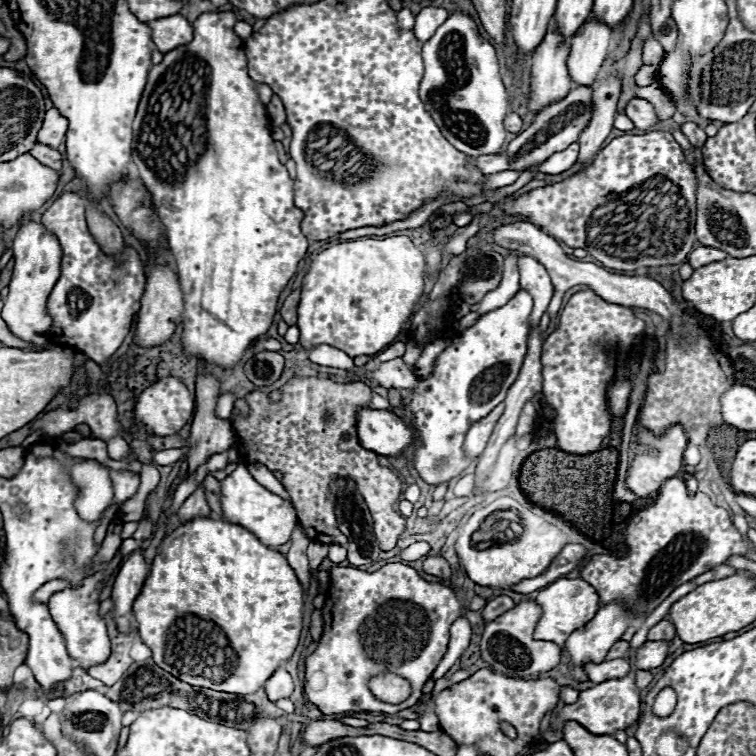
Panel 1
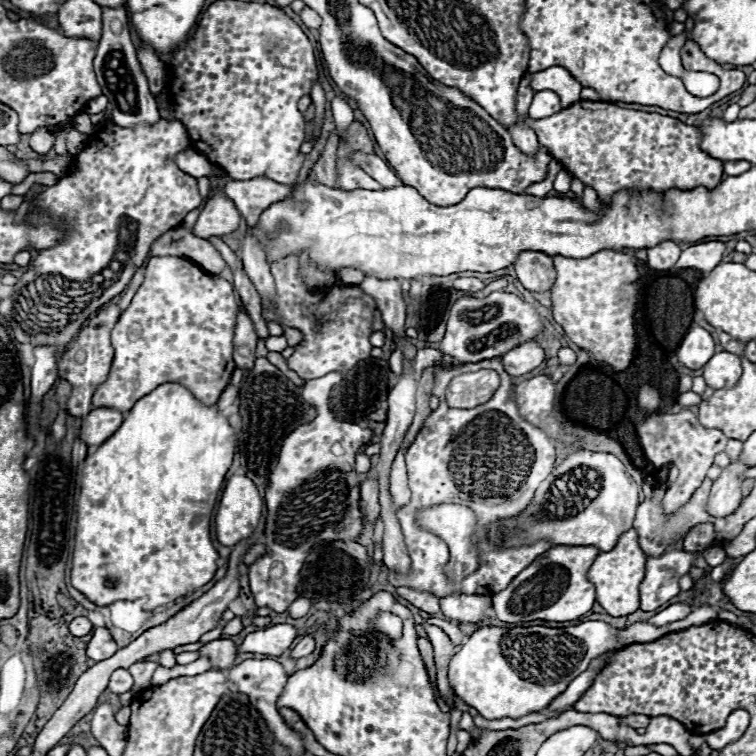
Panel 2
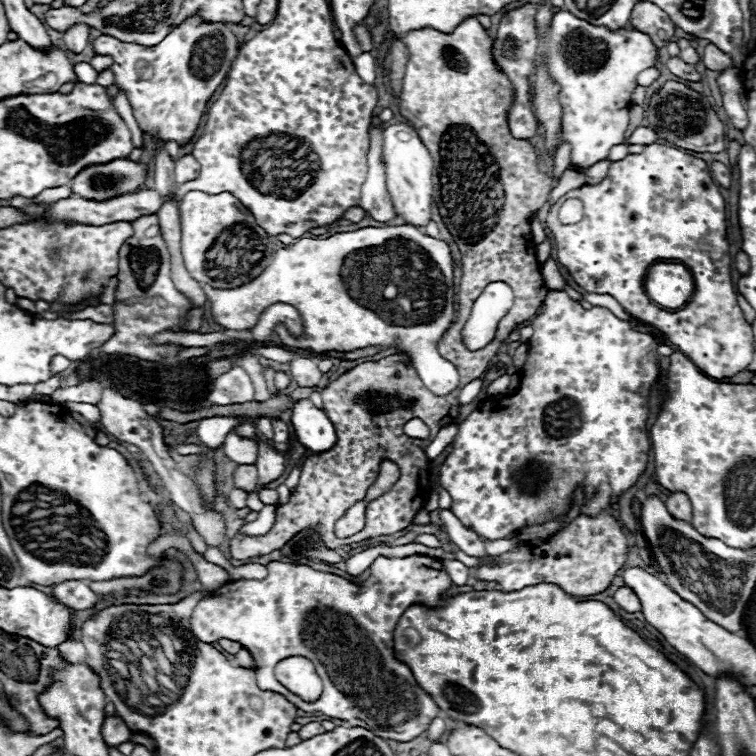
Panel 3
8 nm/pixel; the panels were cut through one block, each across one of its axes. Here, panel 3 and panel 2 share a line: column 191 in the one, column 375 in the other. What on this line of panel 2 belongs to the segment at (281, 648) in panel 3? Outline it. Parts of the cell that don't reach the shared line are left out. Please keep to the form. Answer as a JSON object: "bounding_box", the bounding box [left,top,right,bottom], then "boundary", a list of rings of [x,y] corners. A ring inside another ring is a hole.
{"bounding_box":[374,612,402,638],"boundary":[[[380,612],[374,620],[374,628],[378,628],[378,632],[382,632],[390,638],[402,636],[402,620],[398,620],[398,616],[394,616],[390,612]]]}

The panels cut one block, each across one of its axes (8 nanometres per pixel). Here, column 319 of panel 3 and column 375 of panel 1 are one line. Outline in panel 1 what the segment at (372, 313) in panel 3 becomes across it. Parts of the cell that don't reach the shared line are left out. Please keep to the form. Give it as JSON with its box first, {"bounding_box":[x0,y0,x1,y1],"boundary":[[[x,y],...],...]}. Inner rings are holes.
{"bounding_box":[298,236,424,356],"boundary":[[[388,236],[388,238],[358,238],[352,242],[342,242],[322,250],[310,264],[308,274],[302,280],[302,298],[298,304],[300,344],[304,348],[316,344],[328,344],[344,350],[348,356],[376,354],[400,334],[402,324],[412,316],[424,290],[424,258],[422,252],[412,244],[408,236]]]}

